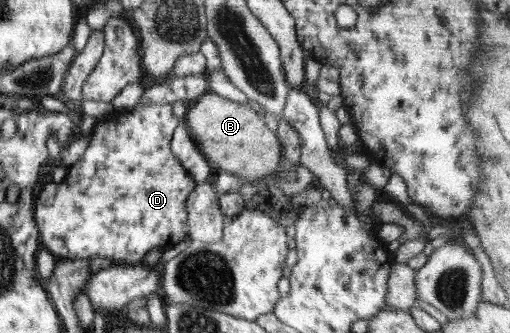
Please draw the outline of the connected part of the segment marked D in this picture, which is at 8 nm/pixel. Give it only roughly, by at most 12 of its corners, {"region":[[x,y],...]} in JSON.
{"region":[[171,104],[101,117],[42,189],[56,258],[136,266],[186,240]]}

